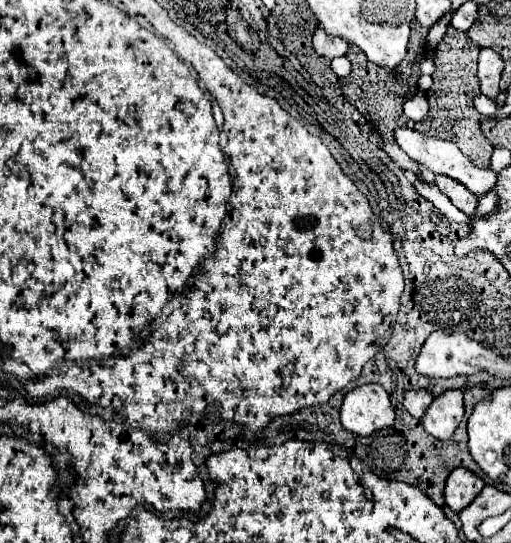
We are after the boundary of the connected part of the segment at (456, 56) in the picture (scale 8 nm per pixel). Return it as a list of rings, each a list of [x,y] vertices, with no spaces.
[[[448,27],[446,39],[440,43],[436,51],[436,71],[432,75],[434,83],[430,91],[426,93],[430,111],[428,115],[416,123],[416,131],[438,137],[438,139],[450,139],[458,145],[458,149],[480,168],[488,168],[493,152],[493,146],[484,136],[480,129],[482,116],[472,105],[474,97],[480,95],[480,85],[476,77],[476,59],[478,59],[480,47],[474,45],[474,41],[468,37],[468,33],[462,33],[454,27]]]

